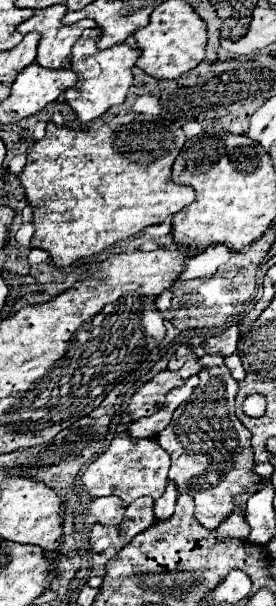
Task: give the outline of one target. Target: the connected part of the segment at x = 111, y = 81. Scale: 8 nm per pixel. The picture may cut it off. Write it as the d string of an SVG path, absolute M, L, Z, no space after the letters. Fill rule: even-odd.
M86 30L72 48L72 70L78 74L78 82L66 90L66 102L74 108L80 122L90 122L100 118L110 106L122 104L128 88L132 86L132 68L140 58L140 50L128 44L118 44L108 50L100 50L96 42L100 40L100 30Z

